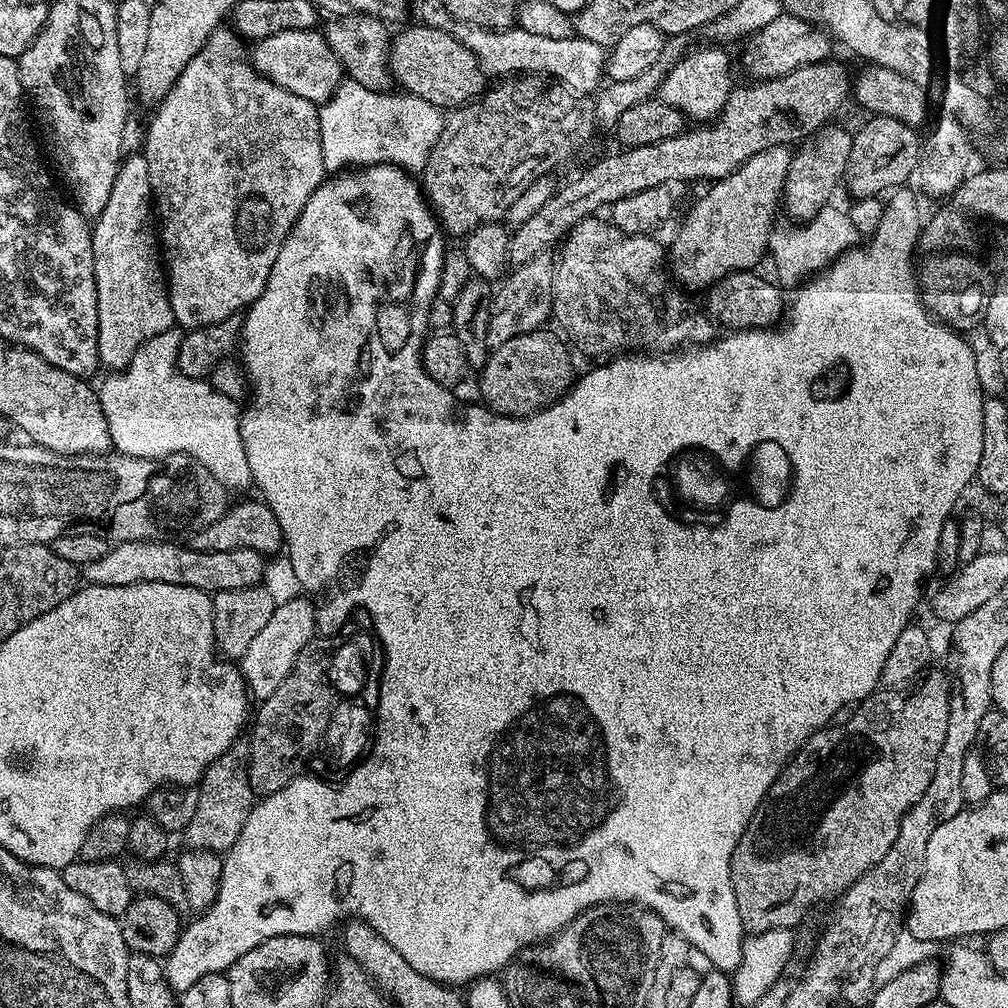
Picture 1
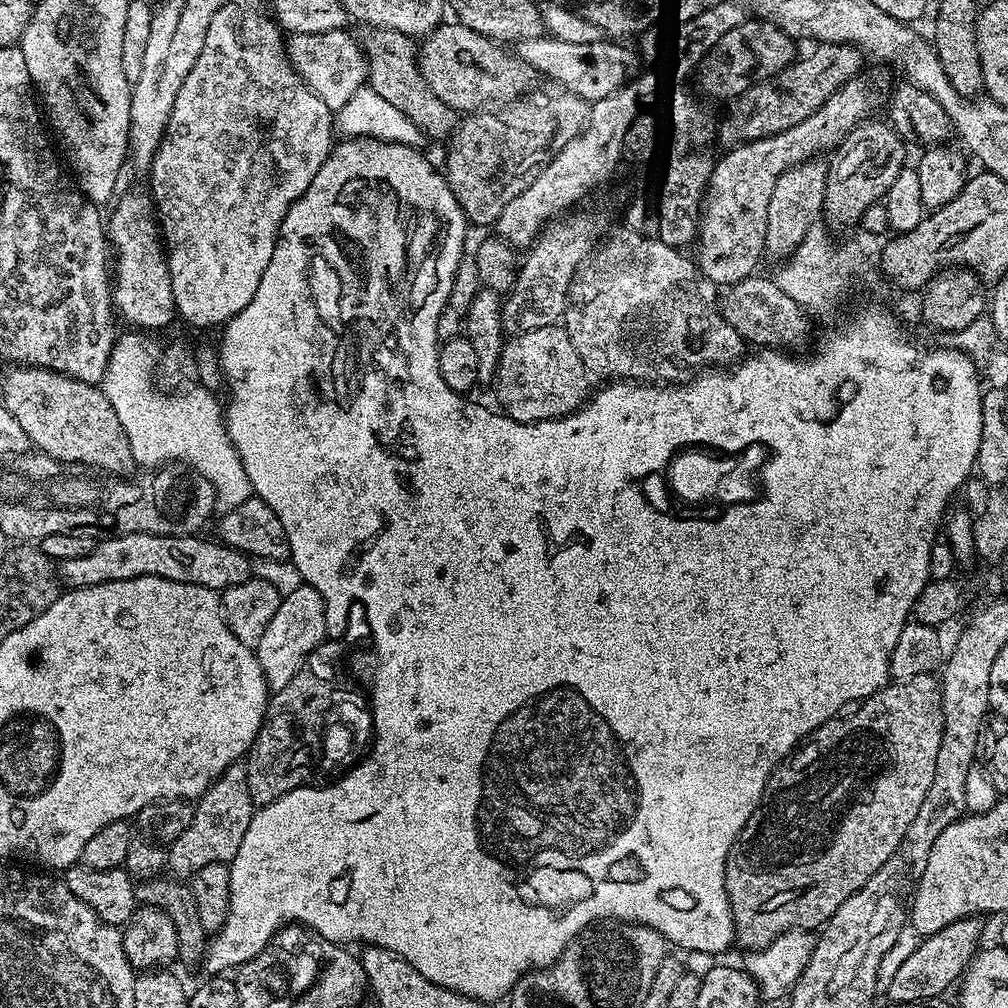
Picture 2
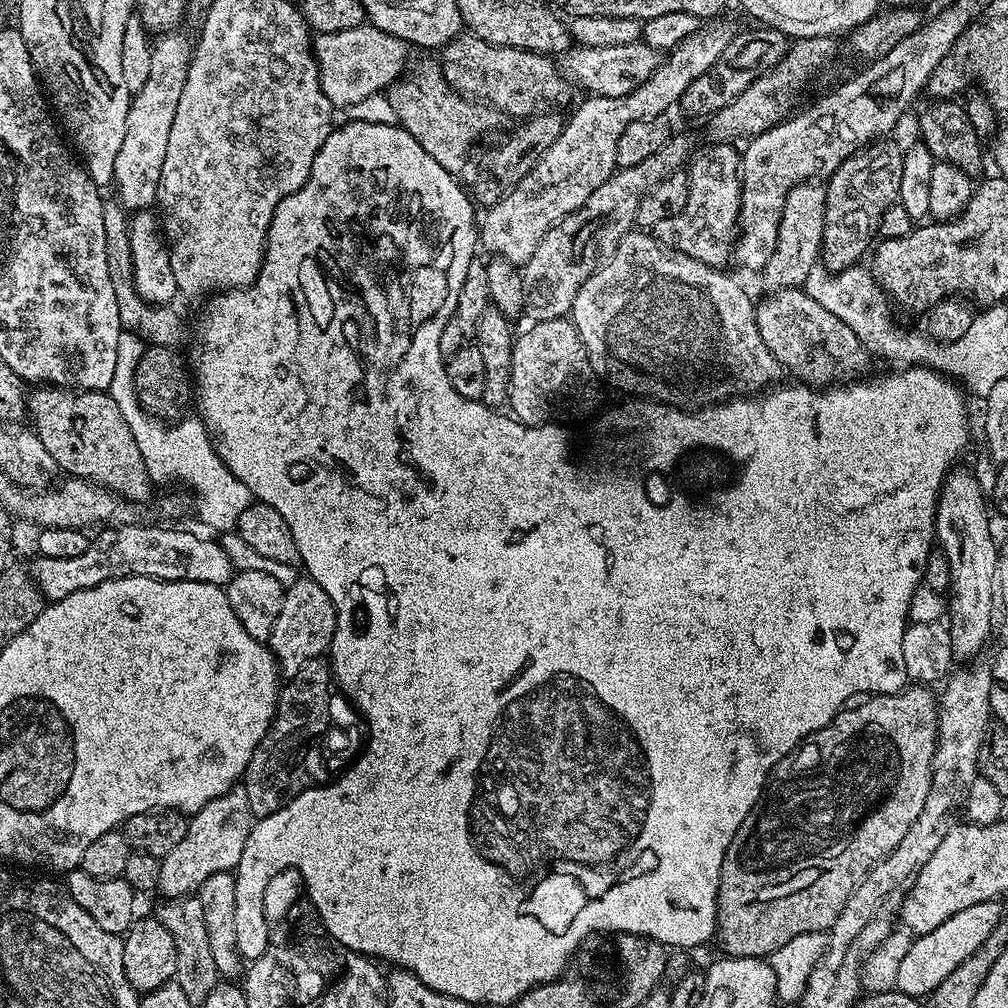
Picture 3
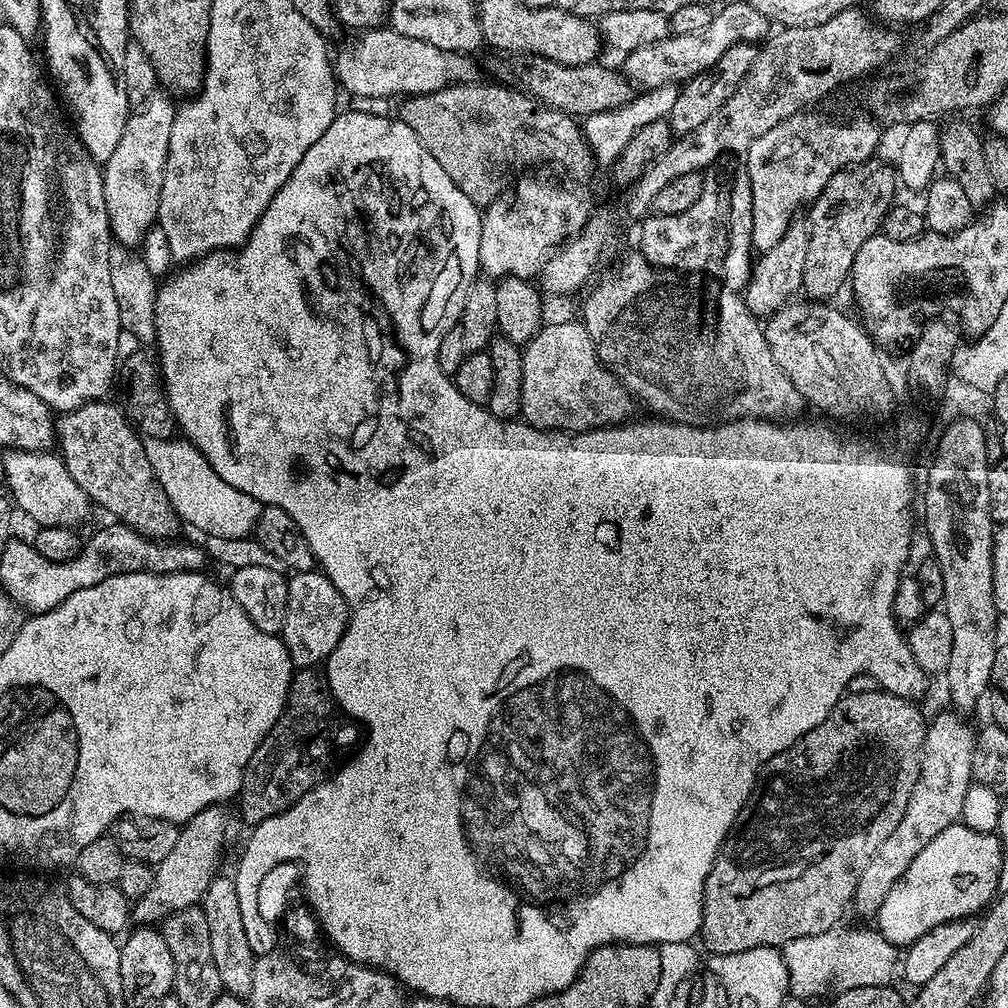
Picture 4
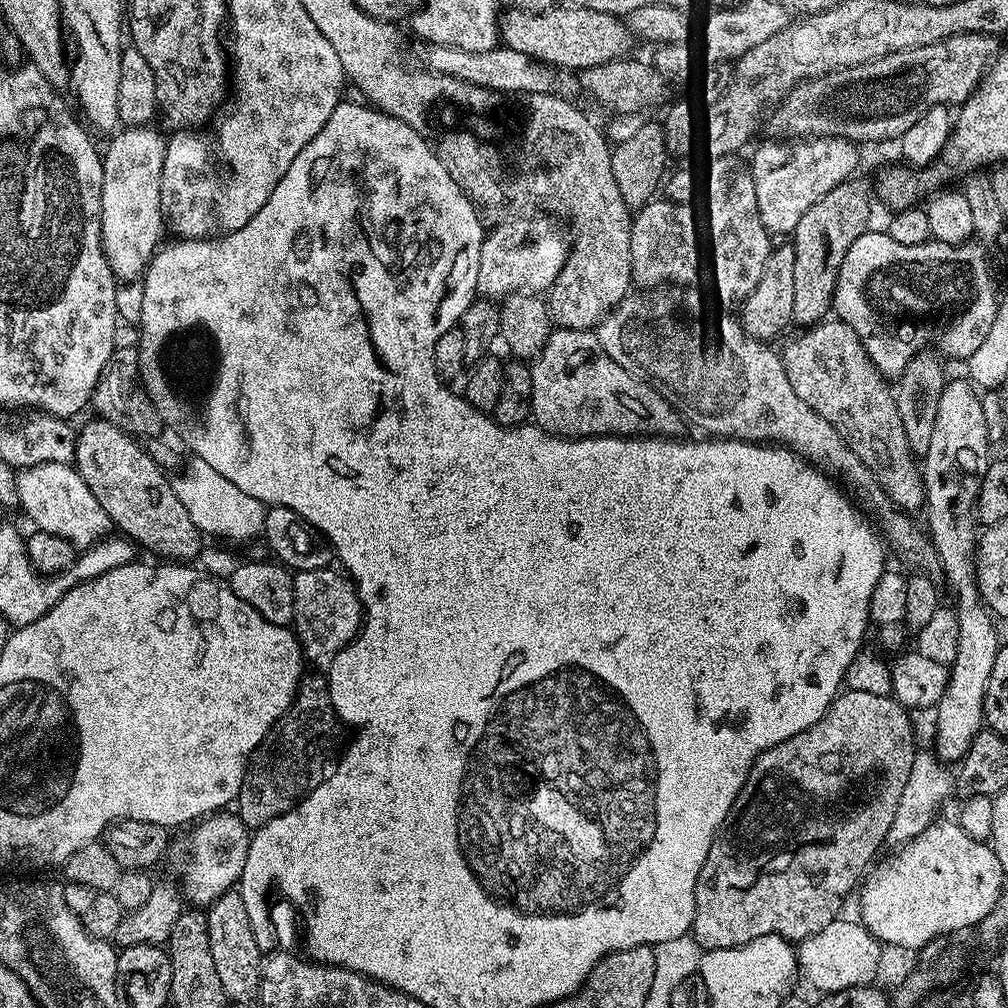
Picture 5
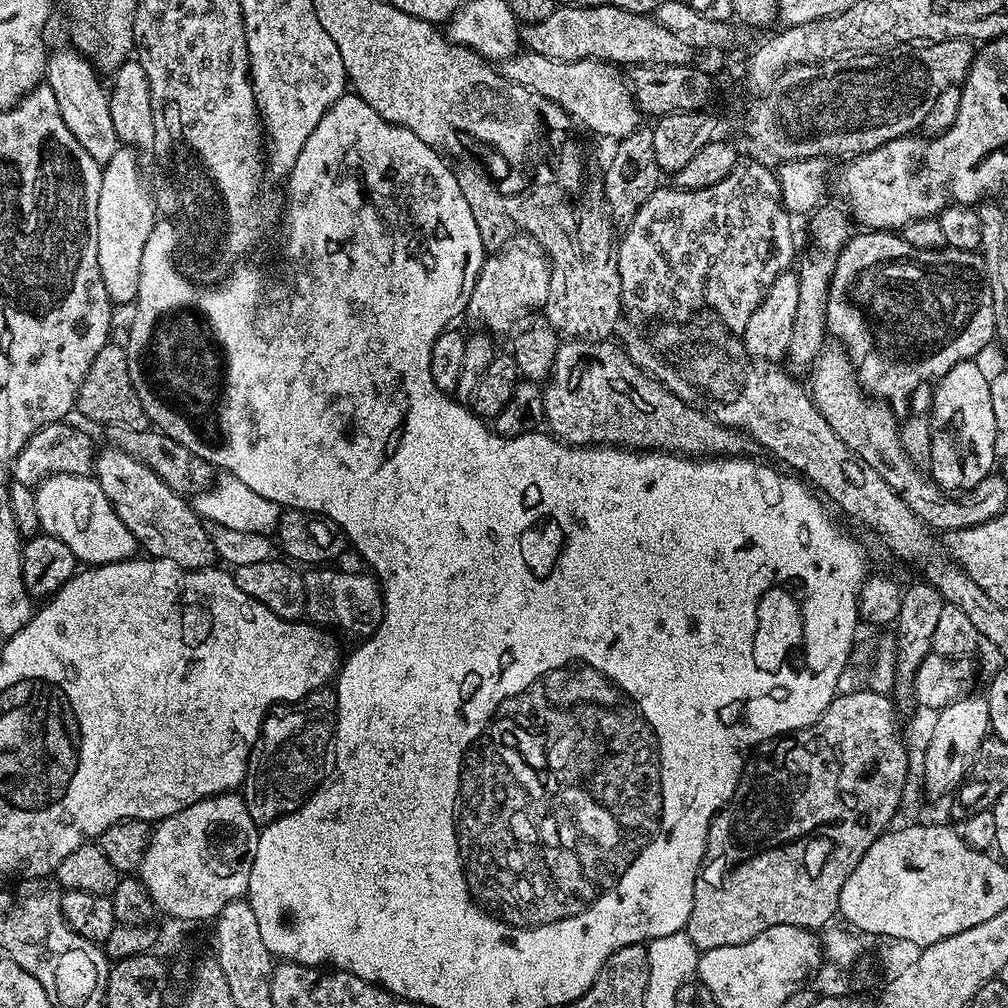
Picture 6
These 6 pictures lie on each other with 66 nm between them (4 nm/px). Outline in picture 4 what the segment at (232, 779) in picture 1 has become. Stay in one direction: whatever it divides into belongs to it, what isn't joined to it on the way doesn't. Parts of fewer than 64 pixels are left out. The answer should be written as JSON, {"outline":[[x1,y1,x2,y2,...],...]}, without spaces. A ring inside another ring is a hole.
{"outline":[[216,804,200,811,180,828,180,836,166,858,155,865,153,885,140,900,133,903,131,921,140,926,161,923,171,913,197,905,205,890,214,879,222,852,222,845,232,841,238,834,240,819,229,805]]}

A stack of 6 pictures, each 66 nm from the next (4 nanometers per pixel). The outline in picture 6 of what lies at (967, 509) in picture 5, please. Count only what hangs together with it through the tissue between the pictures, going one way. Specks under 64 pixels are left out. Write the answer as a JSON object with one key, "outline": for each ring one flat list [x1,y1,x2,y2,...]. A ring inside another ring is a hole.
{"outline":[[975,359,962,360,955,364,946,375,939,377,935,385,936,393,932,396,932,463,931,479,934,484,948,494,961,494,969,488,978,486,979,482,993,471,992,463,996,460,996,440,998,433,994,426,994,410,990,407,990,386,988,379,982,376],[969,694,939,709,938,722,935,723,935,731,931,735,930,746,926,748,923,791,932,796,955,793,971,773,978,746,982,746,989,735,987,695]]}

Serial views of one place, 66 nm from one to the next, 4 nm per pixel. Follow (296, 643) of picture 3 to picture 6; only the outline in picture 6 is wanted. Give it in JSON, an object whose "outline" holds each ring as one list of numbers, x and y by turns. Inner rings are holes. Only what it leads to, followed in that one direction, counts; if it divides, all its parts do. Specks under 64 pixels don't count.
{"outline":[[312,566,303,573,304,593,306,606,304,607,307,619,313,625,325,630,337,628,340,632,364,632,375,629,384,616,384,602,379,583,371,575,363,576,360,572,339,572,336,566]]}

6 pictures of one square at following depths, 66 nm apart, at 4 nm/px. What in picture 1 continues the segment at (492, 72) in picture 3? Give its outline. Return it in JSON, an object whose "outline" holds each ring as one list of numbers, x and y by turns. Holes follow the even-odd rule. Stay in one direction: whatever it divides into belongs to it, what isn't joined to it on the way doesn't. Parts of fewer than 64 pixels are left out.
{"outline":[[419,26,396,32,387,52,391,76,410,96,417,96,441,110,455,110,481,95,486,72,476,55,451,31,440,26]]}

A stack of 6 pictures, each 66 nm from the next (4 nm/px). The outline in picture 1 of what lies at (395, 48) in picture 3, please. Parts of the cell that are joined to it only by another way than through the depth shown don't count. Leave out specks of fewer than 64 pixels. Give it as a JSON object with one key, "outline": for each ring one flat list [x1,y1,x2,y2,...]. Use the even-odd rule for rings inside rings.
{"outline":[[284,28,278,34,270,34,262,40,255,41,251,45,250,56,255,67,265,78,317,106,327,104,342,81,341,62,328,45,325,33,320,30]]}

